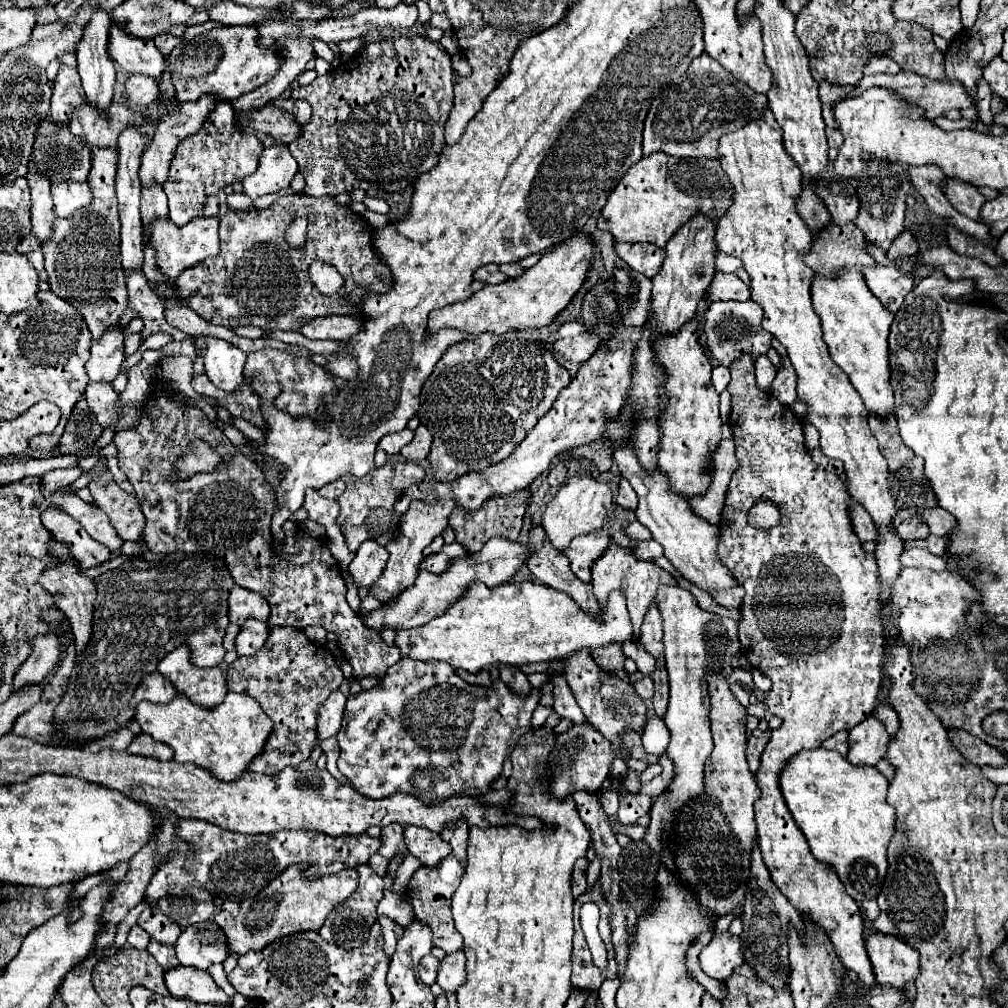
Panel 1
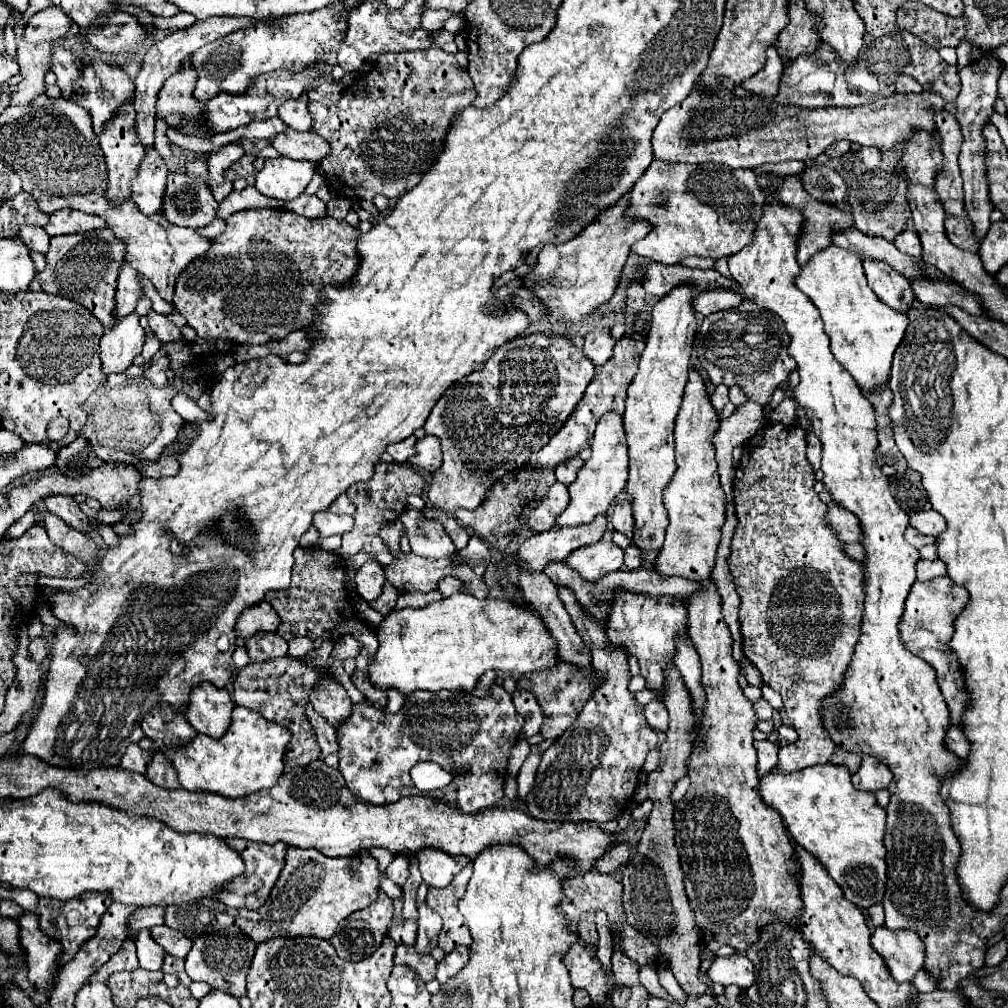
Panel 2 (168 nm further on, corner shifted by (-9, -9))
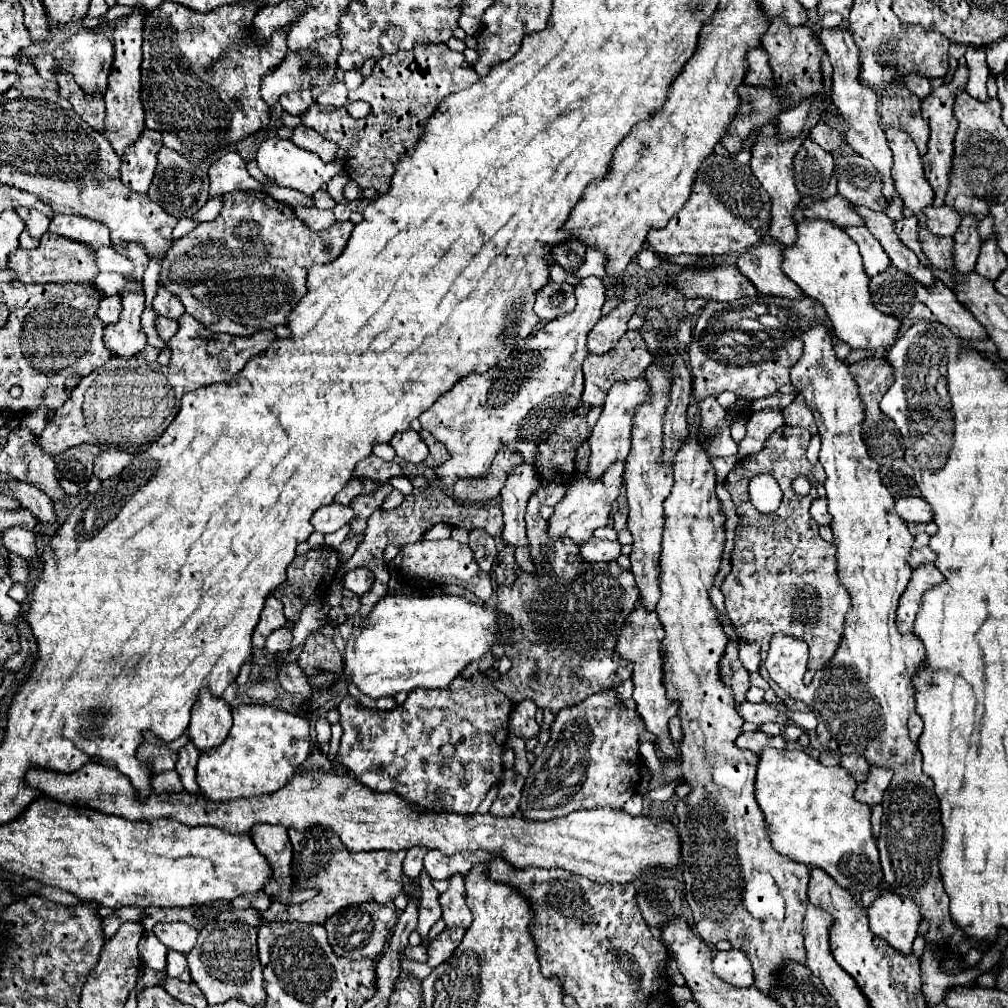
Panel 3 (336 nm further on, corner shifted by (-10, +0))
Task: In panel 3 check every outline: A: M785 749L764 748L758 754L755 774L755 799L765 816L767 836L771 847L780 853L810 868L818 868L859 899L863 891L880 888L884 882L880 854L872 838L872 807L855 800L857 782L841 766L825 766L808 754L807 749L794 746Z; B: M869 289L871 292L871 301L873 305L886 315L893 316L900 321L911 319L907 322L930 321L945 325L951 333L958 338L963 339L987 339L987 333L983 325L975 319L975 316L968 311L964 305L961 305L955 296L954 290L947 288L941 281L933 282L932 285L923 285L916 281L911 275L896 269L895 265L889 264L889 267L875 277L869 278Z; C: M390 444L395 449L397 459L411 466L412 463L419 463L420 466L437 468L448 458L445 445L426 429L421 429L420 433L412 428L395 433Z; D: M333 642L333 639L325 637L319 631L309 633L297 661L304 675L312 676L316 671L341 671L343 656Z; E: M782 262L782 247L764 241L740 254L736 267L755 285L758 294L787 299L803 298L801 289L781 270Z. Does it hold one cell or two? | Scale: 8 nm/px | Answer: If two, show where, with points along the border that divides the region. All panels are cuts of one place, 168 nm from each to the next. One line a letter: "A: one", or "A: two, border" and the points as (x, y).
A: one
B: one
C: two, border (419, 433), (418, 435), (428, 450), (423, 465)
D: one
E: one

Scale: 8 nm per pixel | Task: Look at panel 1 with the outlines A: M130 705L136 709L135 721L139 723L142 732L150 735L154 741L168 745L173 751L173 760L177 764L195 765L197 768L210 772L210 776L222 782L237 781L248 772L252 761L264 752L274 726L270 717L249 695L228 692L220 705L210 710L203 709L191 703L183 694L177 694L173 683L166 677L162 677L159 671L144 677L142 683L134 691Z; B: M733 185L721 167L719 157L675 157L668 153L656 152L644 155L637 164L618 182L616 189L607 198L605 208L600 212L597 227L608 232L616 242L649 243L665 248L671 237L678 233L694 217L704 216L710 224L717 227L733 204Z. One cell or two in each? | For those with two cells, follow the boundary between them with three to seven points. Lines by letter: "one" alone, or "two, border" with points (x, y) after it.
A: two, border (176, 693), (169, 702), (156, 703), (142, 700), (136, 708)
B: one

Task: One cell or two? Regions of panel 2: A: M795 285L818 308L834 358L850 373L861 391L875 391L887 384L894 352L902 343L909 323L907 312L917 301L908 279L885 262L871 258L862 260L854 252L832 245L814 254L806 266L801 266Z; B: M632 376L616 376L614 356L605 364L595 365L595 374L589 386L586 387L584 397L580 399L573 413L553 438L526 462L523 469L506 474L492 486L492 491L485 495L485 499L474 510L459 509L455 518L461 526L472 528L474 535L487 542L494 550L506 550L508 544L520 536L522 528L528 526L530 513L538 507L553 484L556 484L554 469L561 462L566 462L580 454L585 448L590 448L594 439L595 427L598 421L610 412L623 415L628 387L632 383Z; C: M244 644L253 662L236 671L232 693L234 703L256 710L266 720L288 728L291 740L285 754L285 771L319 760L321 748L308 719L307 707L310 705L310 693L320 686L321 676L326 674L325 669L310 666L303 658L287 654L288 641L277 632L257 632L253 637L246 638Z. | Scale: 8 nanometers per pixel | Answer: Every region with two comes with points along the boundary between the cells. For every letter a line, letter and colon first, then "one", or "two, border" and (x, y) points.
A: two, border (862, 260), (861, 264), (866, 283), (873, 293), (887, 305), (906, 313)
B: two, border (525, 467), (535, 470), (549, 467), (553, 471)
C: two, border (286, 654), (263, 661), (253, 661)

